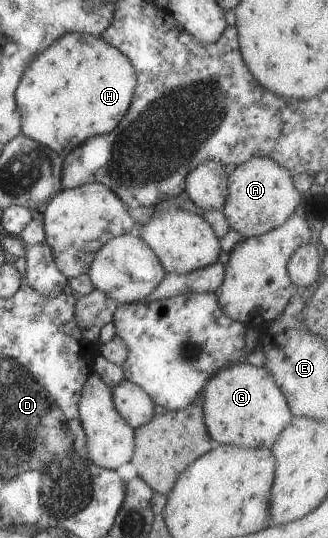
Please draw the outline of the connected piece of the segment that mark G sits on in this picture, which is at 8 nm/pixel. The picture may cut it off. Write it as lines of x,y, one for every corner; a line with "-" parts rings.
248,362
214,374
205,385
203,416
209,436
219,445
270,449
294,417
271,372

